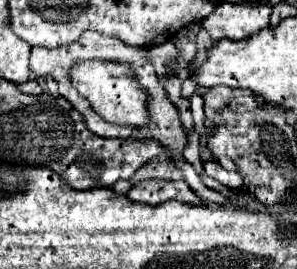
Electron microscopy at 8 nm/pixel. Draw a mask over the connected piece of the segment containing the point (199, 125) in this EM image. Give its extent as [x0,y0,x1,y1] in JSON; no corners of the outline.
[189,94,205,134]

